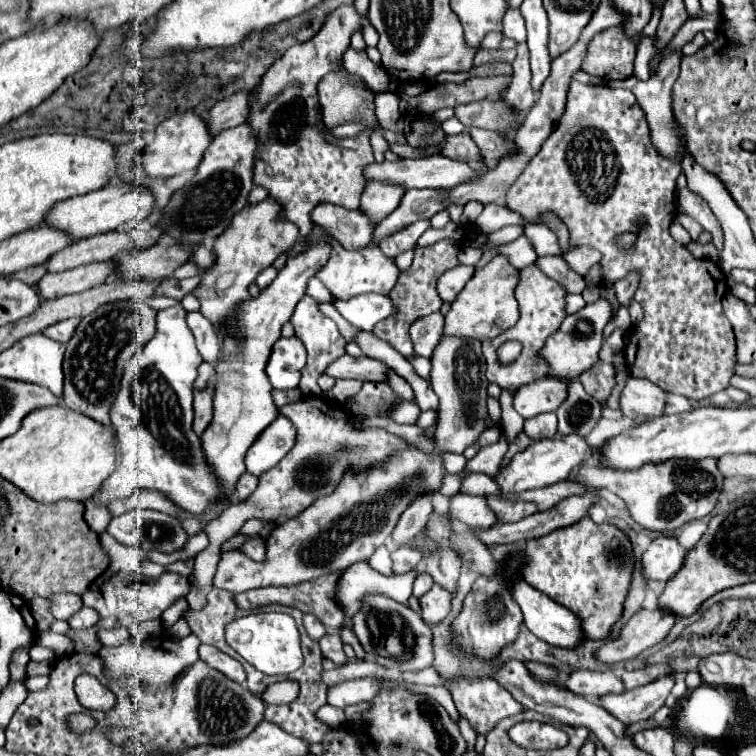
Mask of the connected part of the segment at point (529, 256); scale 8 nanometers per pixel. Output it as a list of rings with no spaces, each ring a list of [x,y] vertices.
[[[524,235],[518,237],[518,239],[512,241],[512,243],[502,245],[498,251],[500,251],[500,253],[510,261],[510,265],[514,265],[516,269],[522,269],[522,267],[526,267],[526,265],[532,265],[532,263],[538,259],[538,255],[534,253],[530,241],[528,241]]]

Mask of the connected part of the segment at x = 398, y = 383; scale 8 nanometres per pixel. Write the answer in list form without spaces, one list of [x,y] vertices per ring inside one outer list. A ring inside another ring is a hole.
[[[394,369],[388,371],[388,385],[390,385],[402,399],[408,399],[408,401],[414,399],[414,393],[412,393],[412,389],[408,387],[408,383],[406,383],[400,375],[396,375]]]

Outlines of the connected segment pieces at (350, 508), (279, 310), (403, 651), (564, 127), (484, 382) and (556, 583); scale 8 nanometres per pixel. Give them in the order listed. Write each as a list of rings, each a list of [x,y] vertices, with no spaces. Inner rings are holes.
[[[408,445],[404,451],[364,473],[348,473],[332,495],[316,499],[316,503],[298,517],[284,521],[270,533],[264,561],[250,565],[250,557],[240,549],[222,553],[214,575],[214,587],[242,593],[256,587],[298,585],[326,573],[344,571],[356,561],[368,561],[370,555],[390,539],[408,501],[424,491],[438,491],[442,475],[442,457],[424,455],[414,445]]]
[[[314,225],[310,235],[304,237],[306,251],[292,255],[286,261],[286,265],[278,271],[278,277],[260,293],[260,297],[250,299],[248,303],[242,305],[240,319],[236,319],[236,323],[232,323],[228,331],[222,331],[224,345],[222,345],[222,359],[216,365],[218,381],[216,381],[216,393],[214,393],[214,419],[210,427],[206,427],[206,431],[202,433],[202,445],[204,445],[206,459],[208,463],[212,463],[228,497],[234,493],[234,485],[238,477],[246,471],[246,465],[244,465],[246,451],[278,415],[278,407],[274,405],[274,399],[272,399],[272,385],[268,383],[268,377],[264,375],[264,367],[266,367],[274,341],[280,337],[282,325],[288,323],[298,301],[306,295],[308,281],[328,261],[328,255],[332,251],[330,239],[332,235],[324,227]],[[238,337],[244,341],[244,359],[242,361],[224,359],[224,355],[232,355],[232,351],[236,351]]]
[[[366,595],[360,611],[352,619],[352,629],[364,651],[388,669],[410,671],[432,665],[432,633],[428,623],[424,623],[424,619],[410,607],[396,603],[386,595]]]
[[[572,81],[568,89],[566,109],[556,125],[556,131],[550,133],[536,157],[510,187],[506,203],[512,211],[524,215],[530,221],[534,221],[540,211],[554,211],[556,215],[560,215],[560,219],[570,229],[572,245],[586,243],[604,255],[600,265],[604,269],[606,281],[622,279],[632,269],[642,275],[634,299],[642,305],[644,319],[628,331],[628,343],[624,347],[626,365],[634,377],[650,379],[666,393],[676,393],[694,401],[702,401],[730,385],[730,377],[734,375],[734,367],[738,365],[736,337],[732,325],[722,311],[722,297],[728,291],[726,277],[714,263],[710,263],[708,275],[708,259],[696,259],[668,233],[668,225],[676,217],[674,191],[680,171],[680,165],[660,157],[654,151],[644,111],[638,107],[632,91],[612,89],[606,85],[582,85],[578,81]],[[622,231],[640,231],[632,253],[622,253],[612,243],[614,235]]]
[[[444,337],[432,355],[430,383],[440,399],[438,421],[434,431],[436,447],[440,453],[462,455],[468,447],[478,443],[480,433],[488,427],[488,409],[486,409],[488,379],[480,341]]]
[[[584,517],[576,525],[556,529],[540,539],[530,539],[522,557],[522,579],[538,591],[546,593],[550,599],[556,599],[556,603],[568,607],[582,621],[582,629],[588,639],[606,639],[610,635],[612,625],[622,613],[622,601],[628,593],[632,575],[632,545],[618,527],[608,523],[596,525],[590,517]]]

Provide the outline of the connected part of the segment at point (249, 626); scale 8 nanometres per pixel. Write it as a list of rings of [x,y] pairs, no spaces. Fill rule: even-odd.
[[[256,613],[238,617],[226,625],[226,641],[250,665],[266,675],[290,675],[302,665],[300,633],[296,621],[284,613]]]

